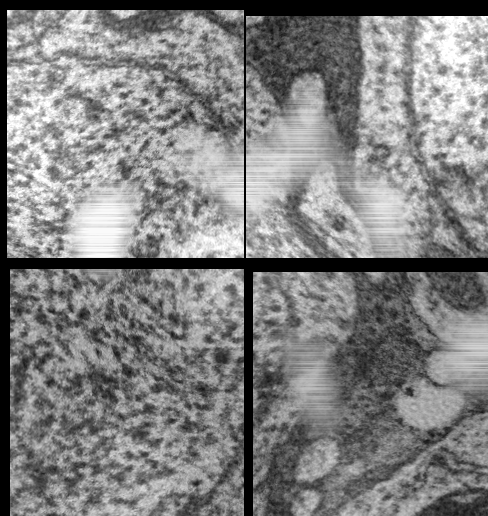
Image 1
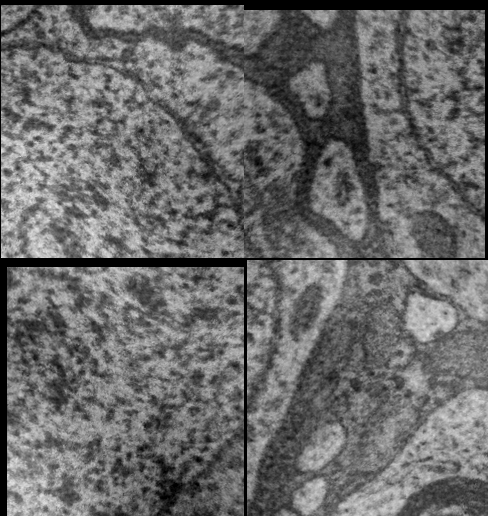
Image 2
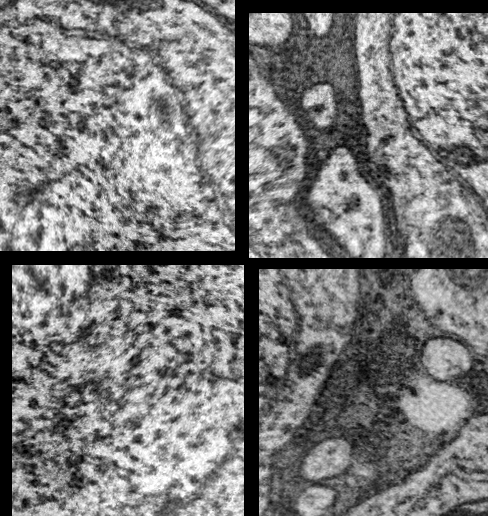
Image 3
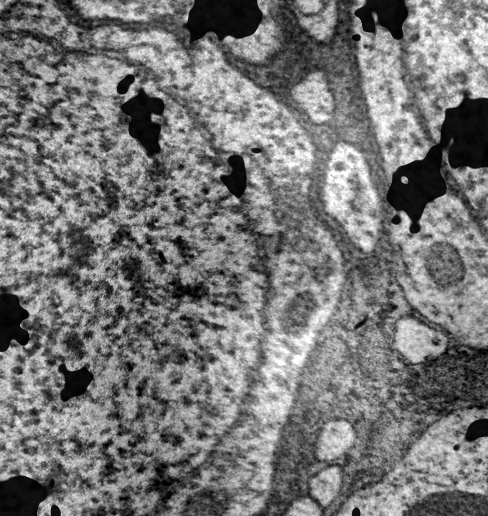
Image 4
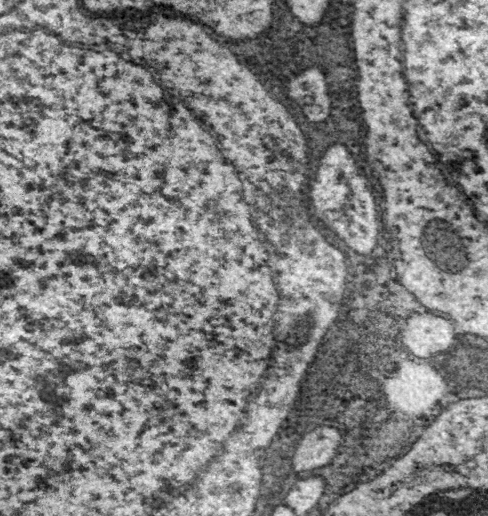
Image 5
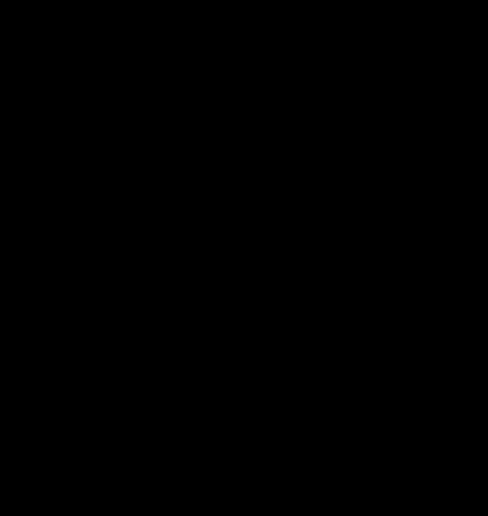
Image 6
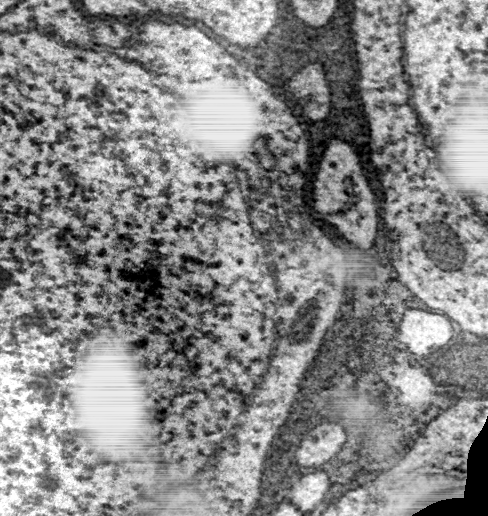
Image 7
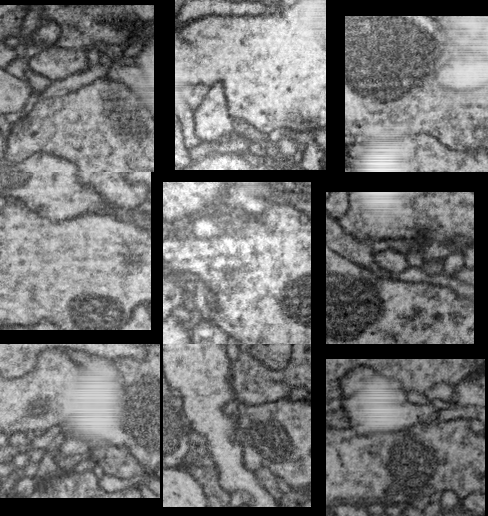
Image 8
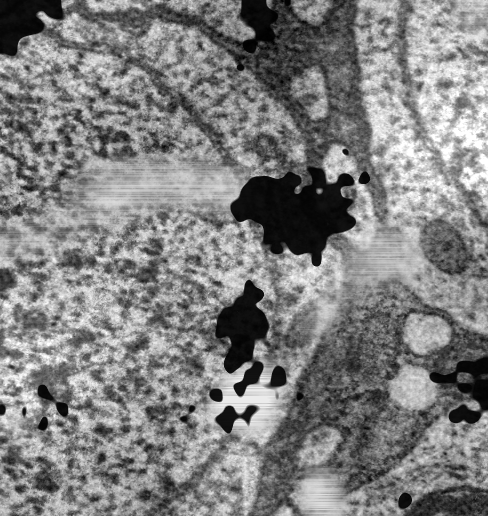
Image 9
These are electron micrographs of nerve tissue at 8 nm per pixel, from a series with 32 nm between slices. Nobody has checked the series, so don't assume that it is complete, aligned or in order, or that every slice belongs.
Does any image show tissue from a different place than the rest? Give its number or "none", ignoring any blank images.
8

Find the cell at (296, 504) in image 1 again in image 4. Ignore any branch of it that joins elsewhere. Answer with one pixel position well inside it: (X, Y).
(324, 487)

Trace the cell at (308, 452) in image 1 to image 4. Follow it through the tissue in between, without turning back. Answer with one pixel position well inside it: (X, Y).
(336, 439)

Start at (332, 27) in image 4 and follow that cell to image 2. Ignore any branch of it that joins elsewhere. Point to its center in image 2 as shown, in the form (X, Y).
(324, 15)

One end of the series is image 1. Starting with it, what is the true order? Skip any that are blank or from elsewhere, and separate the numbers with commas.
1, 3, 5, 9, 7, 2, 4

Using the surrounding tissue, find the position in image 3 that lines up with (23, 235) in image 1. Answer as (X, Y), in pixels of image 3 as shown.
(3, 208)

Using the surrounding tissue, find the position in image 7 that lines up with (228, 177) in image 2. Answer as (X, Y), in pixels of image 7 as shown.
(236, 166)

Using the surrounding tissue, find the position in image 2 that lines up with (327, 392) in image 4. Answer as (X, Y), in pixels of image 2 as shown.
(325, 387)

